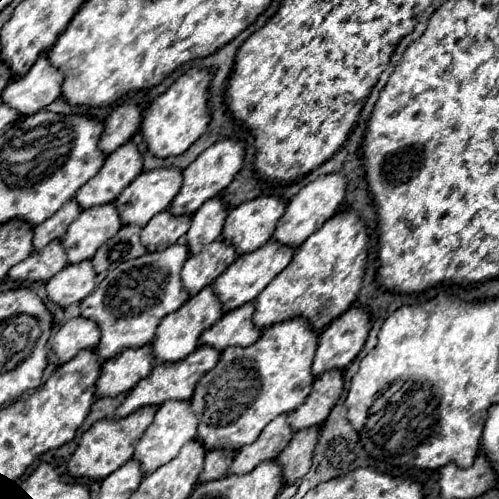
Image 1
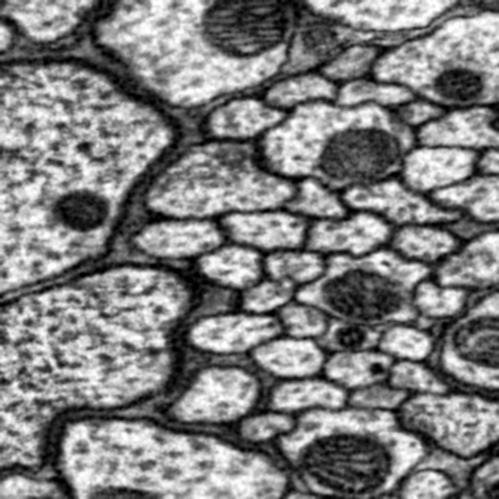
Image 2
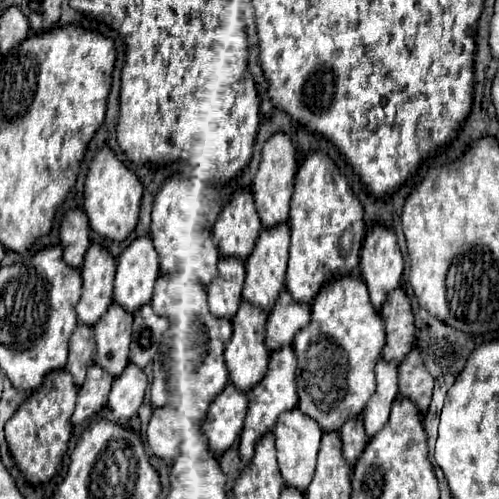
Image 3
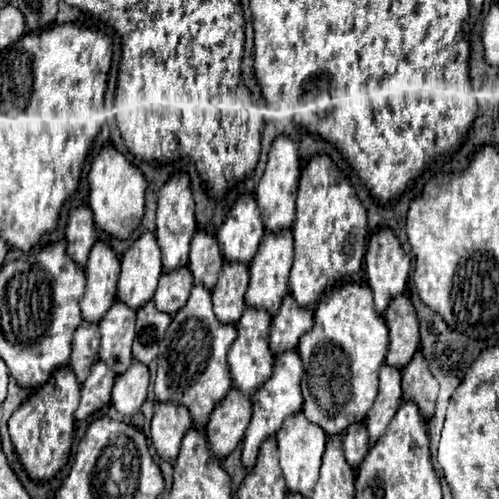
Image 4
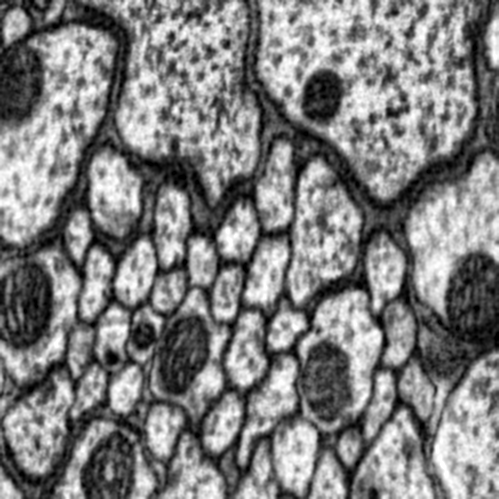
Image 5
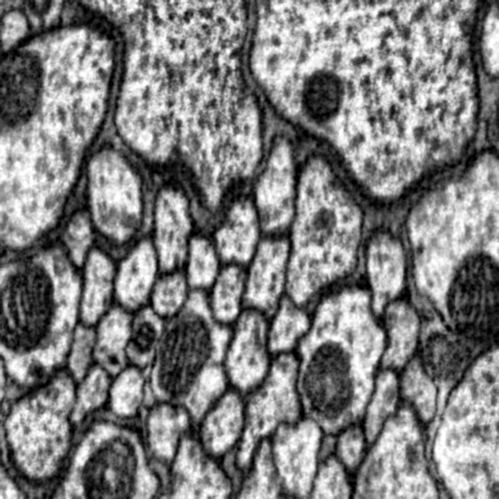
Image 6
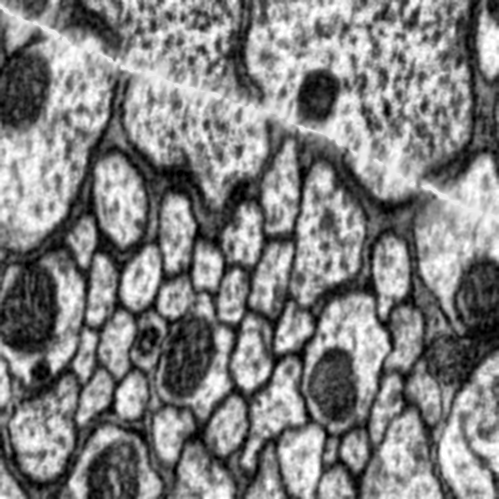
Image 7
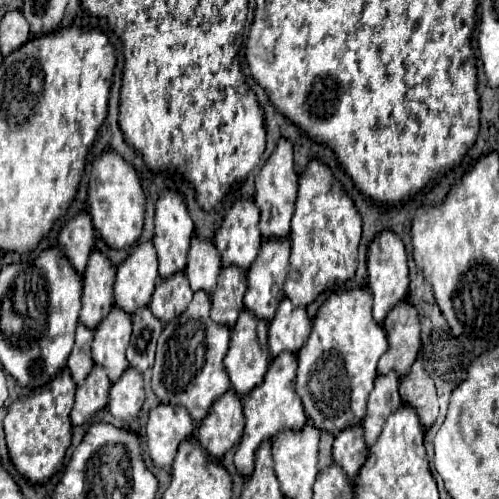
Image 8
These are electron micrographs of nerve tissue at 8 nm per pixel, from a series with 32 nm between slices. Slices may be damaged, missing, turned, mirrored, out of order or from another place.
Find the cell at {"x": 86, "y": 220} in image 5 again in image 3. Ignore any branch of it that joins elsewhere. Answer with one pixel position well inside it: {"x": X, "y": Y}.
{"x": 75, "y": 232}

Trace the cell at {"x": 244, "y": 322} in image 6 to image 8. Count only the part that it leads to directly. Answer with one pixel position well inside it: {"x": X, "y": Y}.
{"x": 247, "y": 361}

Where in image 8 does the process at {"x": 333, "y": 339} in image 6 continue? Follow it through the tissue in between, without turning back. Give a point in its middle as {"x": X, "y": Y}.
{"x": 337, "y": 369}

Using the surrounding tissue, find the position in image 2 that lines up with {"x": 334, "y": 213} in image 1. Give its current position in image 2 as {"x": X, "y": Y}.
{"x": 162, "y": 220}

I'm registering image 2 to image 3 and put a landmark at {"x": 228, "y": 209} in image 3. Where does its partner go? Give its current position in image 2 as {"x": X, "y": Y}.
{"x": 218, "y": 277}

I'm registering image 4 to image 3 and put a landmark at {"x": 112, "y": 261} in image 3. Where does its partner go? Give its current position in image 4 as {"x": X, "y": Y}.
{"x": 116, "y": 257}

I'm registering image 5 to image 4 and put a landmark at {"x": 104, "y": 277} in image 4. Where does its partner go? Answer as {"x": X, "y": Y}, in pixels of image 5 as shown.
{"x": 100, "y": 275}

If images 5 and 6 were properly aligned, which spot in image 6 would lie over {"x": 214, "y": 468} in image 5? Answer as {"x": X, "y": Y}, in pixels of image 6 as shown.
{"x": 216, "y": 468}

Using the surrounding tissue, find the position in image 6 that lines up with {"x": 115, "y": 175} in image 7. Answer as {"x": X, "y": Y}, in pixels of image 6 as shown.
{"x": 110, "y": 173}

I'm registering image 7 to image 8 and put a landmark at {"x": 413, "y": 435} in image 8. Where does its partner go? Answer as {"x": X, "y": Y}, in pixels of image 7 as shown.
{"x": 418, "y": 437}

